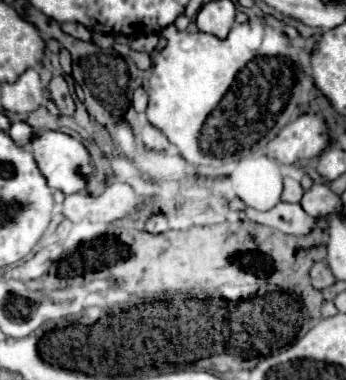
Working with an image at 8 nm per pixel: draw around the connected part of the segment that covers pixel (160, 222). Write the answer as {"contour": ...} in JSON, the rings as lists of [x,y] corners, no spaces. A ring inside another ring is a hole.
{"contour":[[[156,212],[156,214],[150,214],[146,218],[146,226],[144,226],[146,232],[150,234],[160,234],[164,230],[168,230],[168,220],[166,220],[166,214],[162,212]]]}

